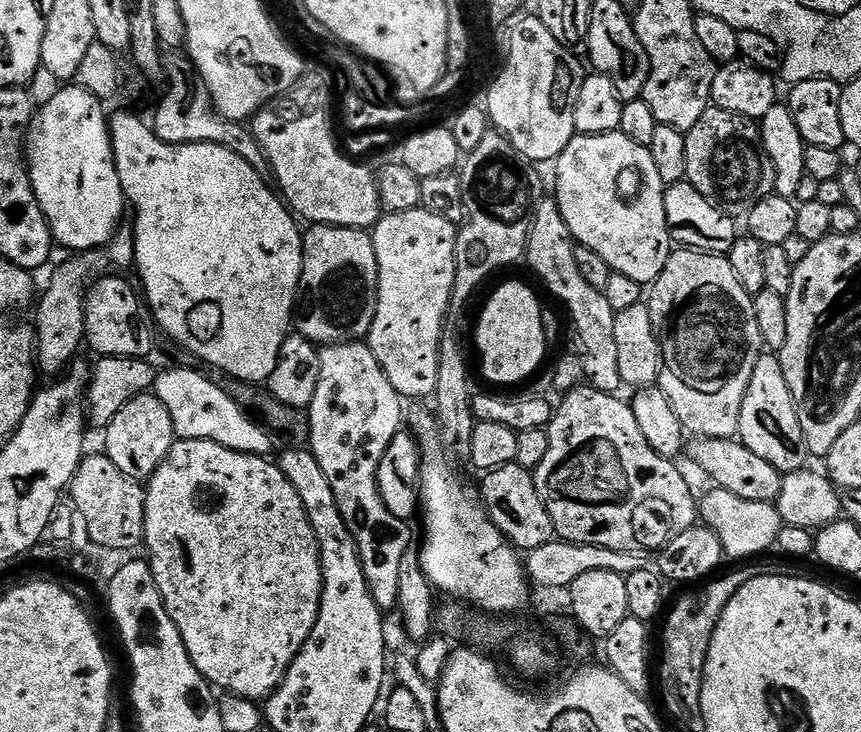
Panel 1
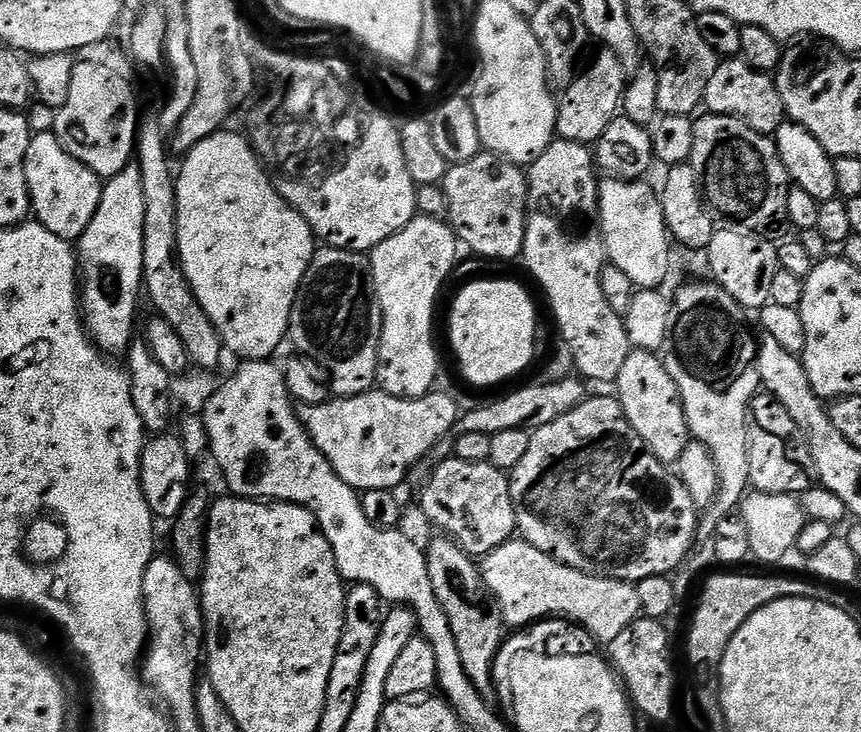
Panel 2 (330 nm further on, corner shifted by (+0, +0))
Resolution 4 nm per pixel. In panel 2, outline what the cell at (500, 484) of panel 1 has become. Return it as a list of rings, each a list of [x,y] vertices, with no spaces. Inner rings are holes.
[[[449,458],[449,460],[442,461],[433,472],[430,472],[424,486],[424,493],[420,496],[420,508],[424,511],[425,518],[434,527],[440,528],[436,530],[455,540],[460,549],[468,553],[469,556],[482,558],[517,535],[518,529],[514,514],[514,502],[510,494],[509,473],[501,472],[493,464],[462,462],[455,458]]]

